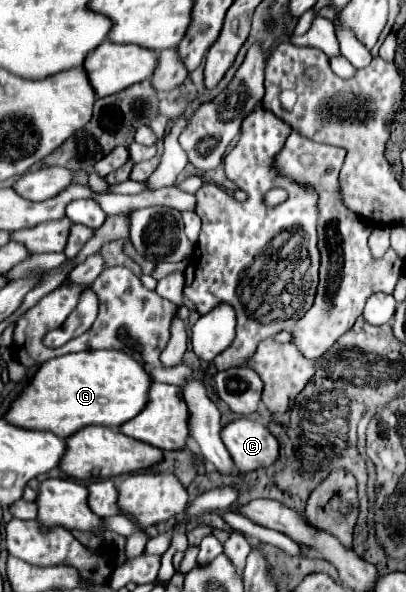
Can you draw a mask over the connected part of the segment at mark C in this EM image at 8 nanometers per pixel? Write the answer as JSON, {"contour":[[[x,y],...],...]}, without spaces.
{"contour":[[[238,418],[222,428],[222,442],[230,450],[240,472],[272,466],[280,456],[280,444],[258,420]]]}

